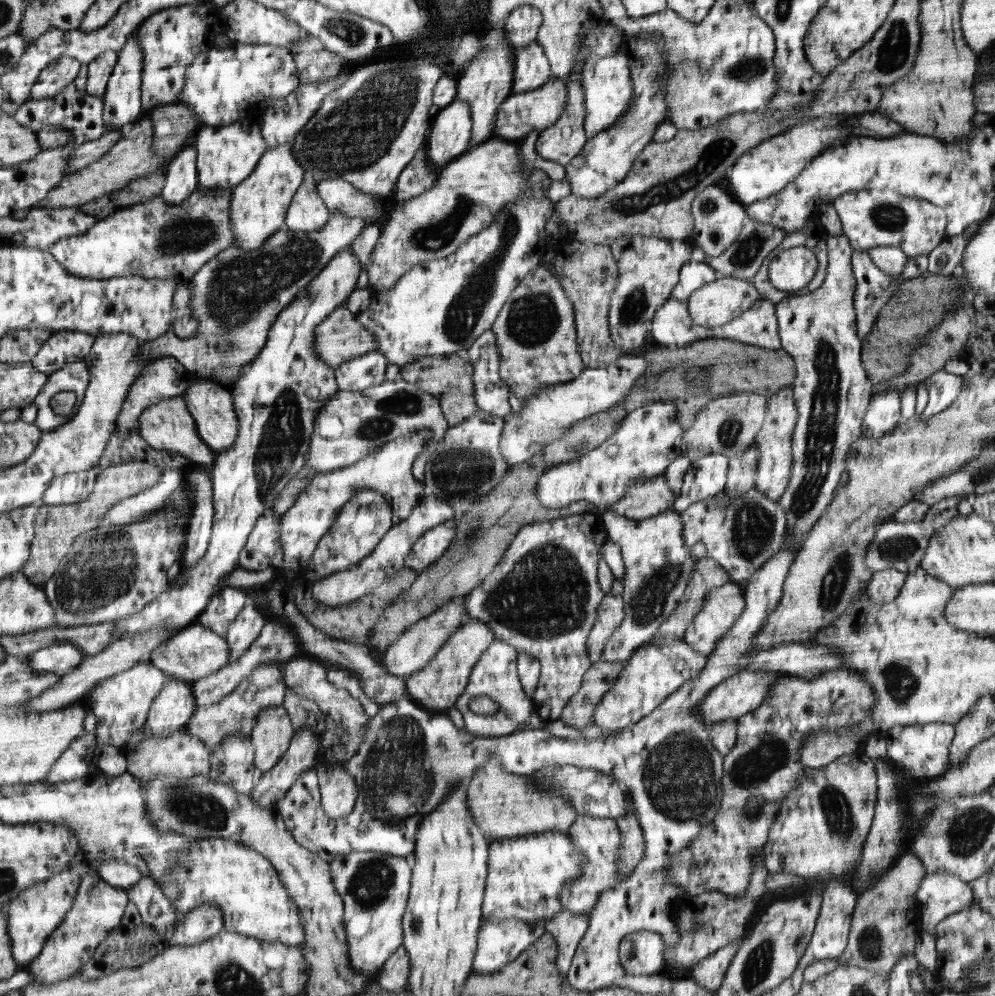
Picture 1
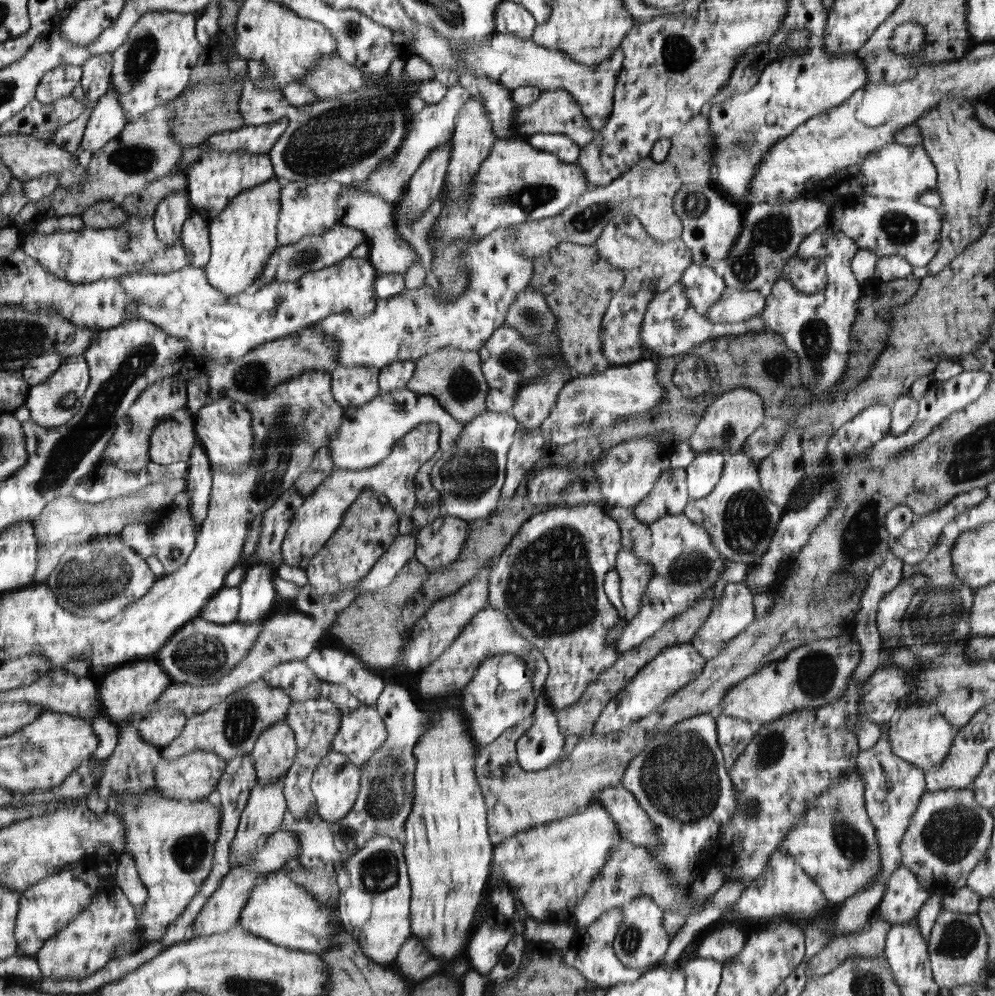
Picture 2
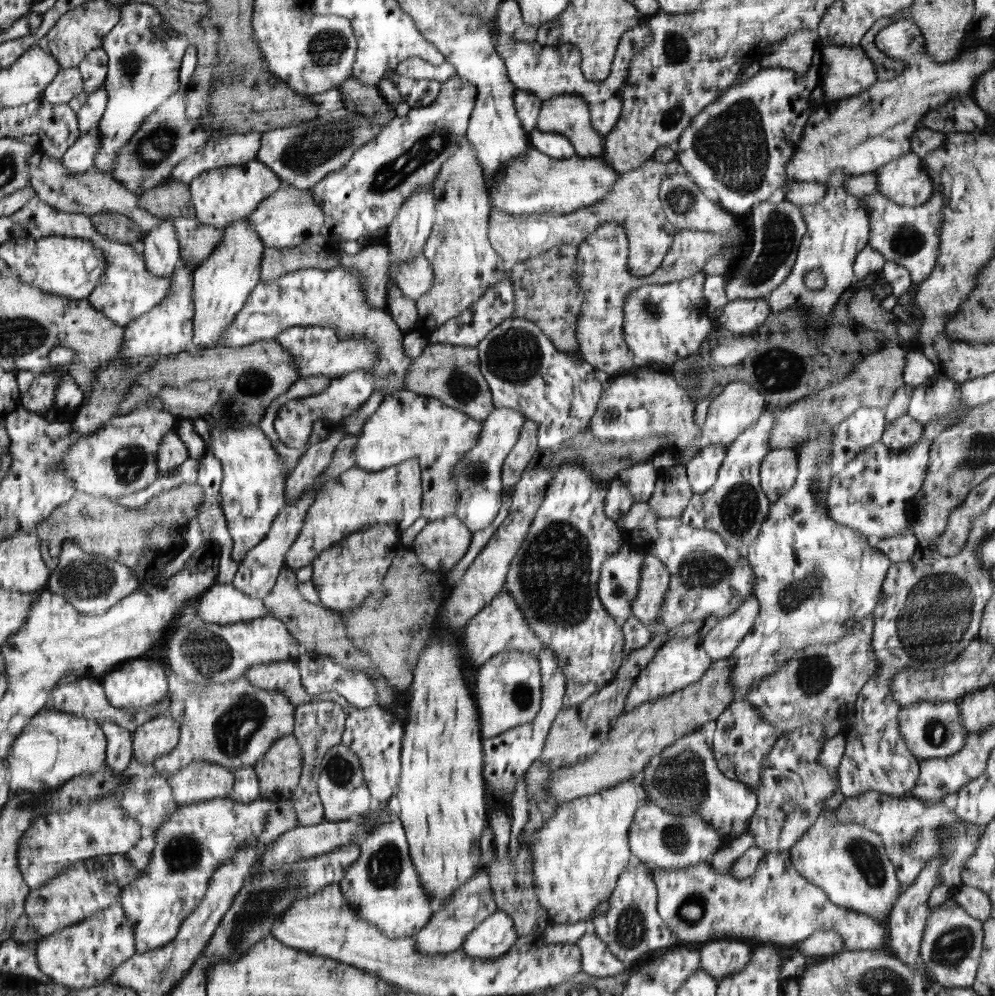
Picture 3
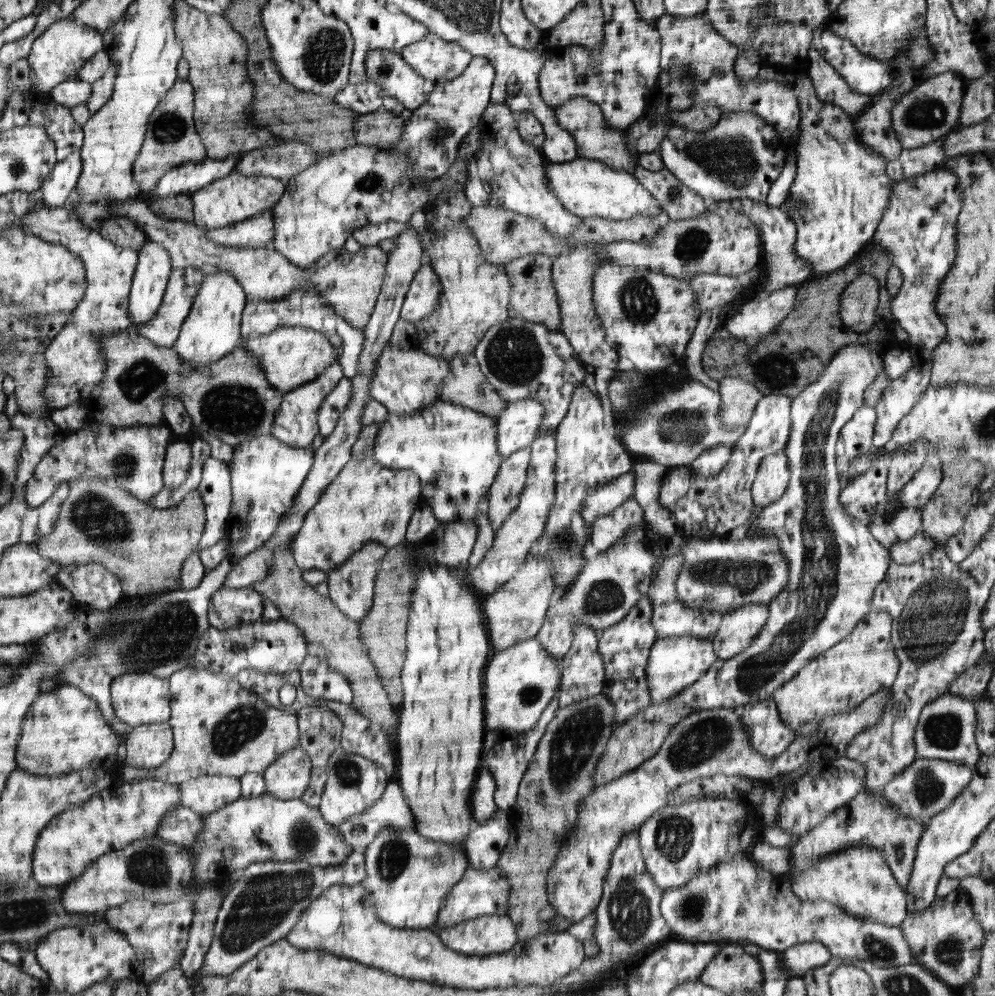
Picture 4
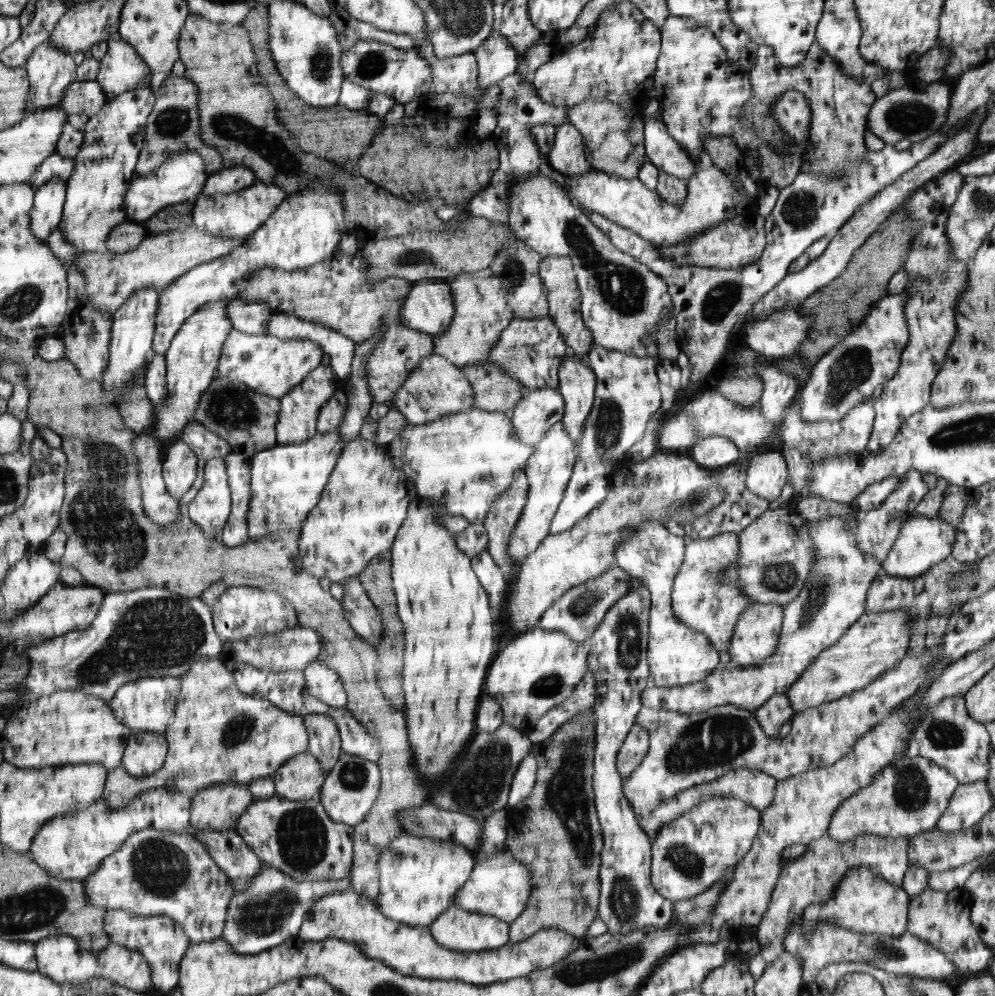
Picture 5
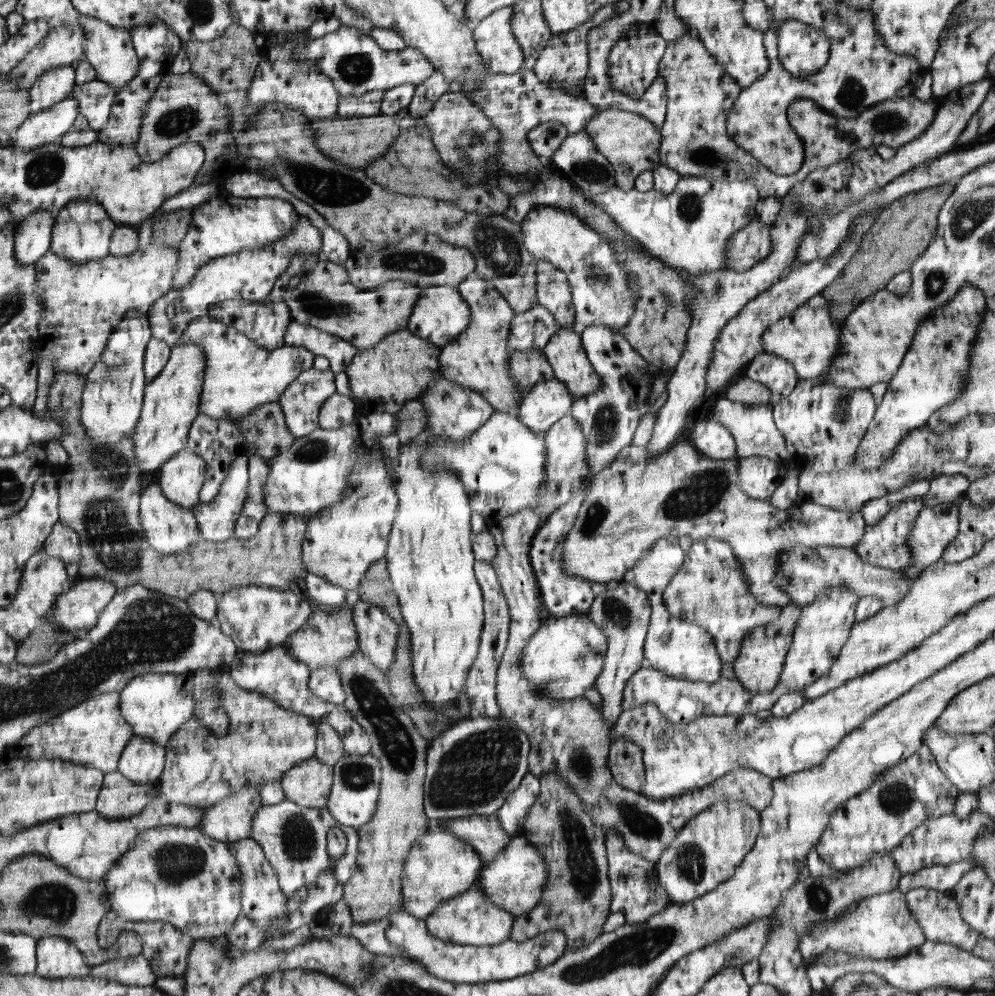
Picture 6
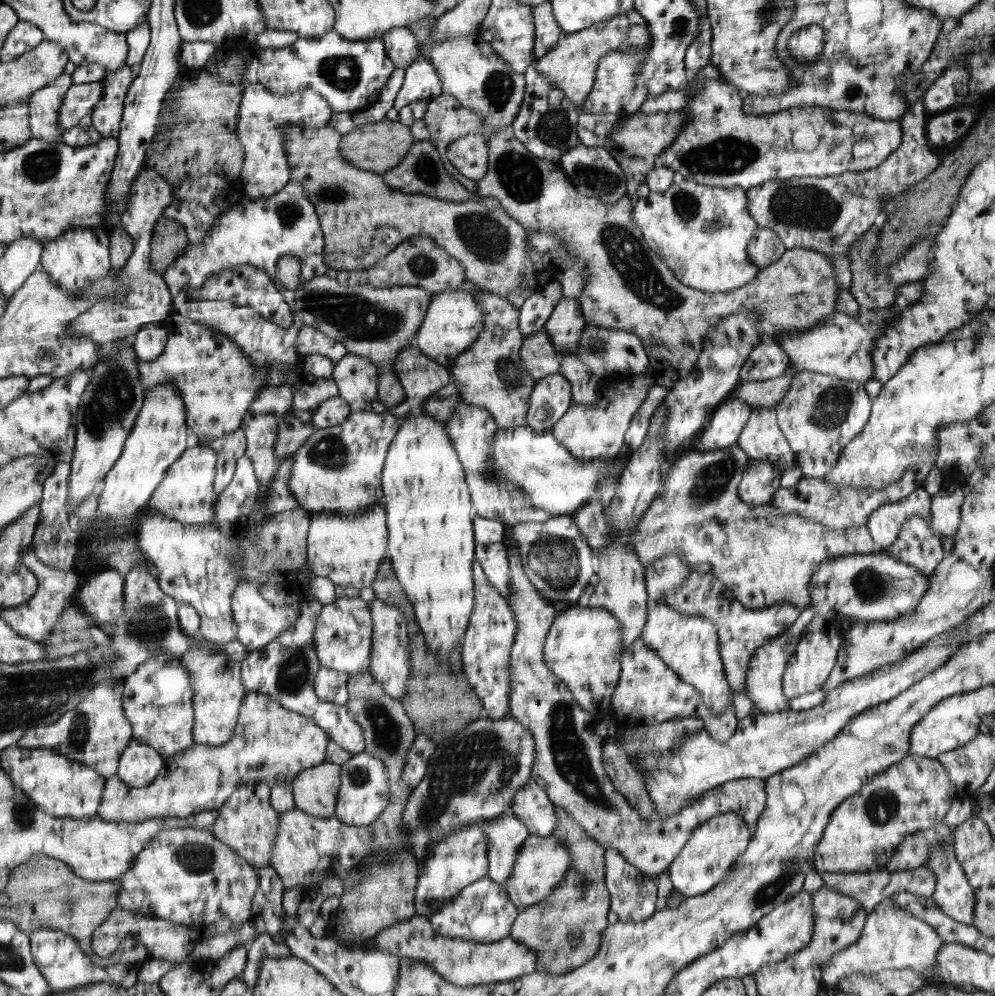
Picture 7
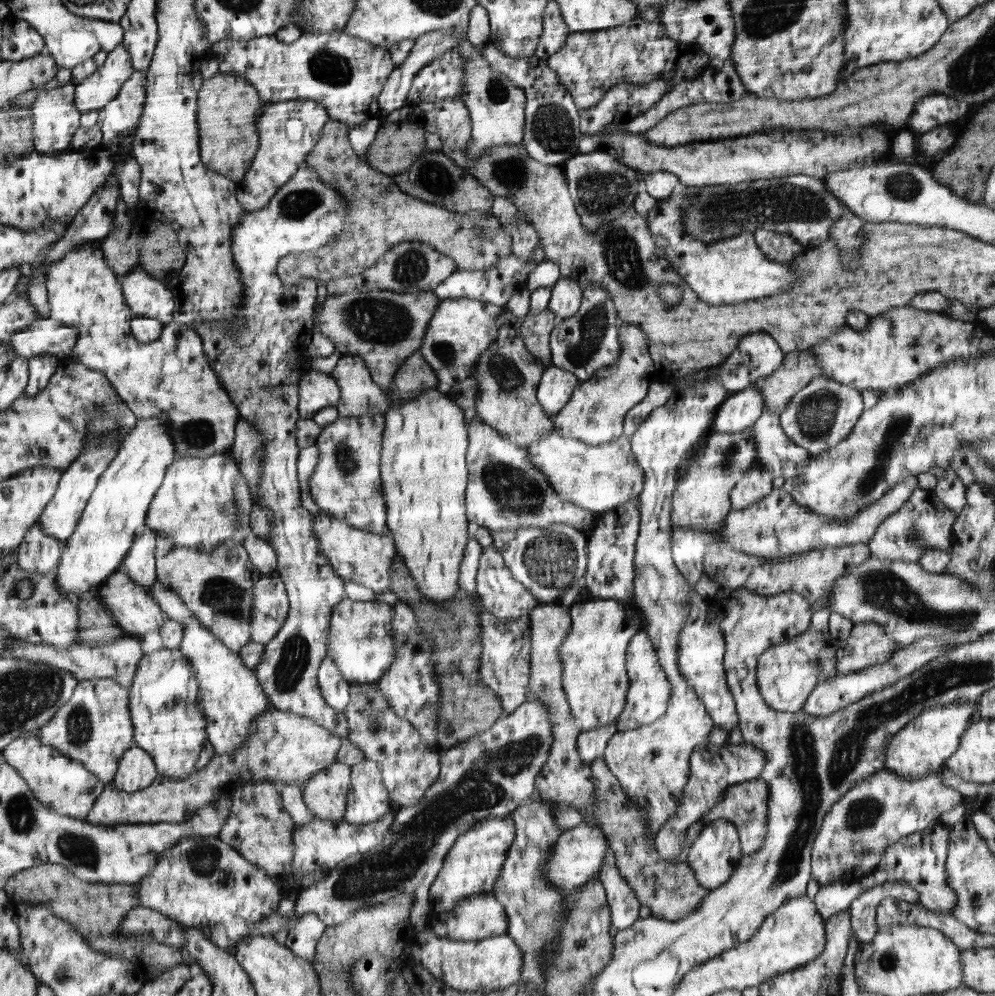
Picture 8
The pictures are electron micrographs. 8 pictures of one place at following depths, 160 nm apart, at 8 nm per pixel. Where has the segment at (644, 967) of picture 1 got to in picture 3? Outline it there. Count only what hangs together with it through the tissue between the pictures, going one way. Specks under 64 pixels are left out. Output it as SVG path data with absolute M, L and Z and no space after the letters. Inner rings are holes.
M633 860L621 870L616 888L608 898L608 907L604 913L594 916L590 928L608 946L613 957L629 968L648 952L665 951L675 942L672 932L656 911L656 888L651 874L645 865Z

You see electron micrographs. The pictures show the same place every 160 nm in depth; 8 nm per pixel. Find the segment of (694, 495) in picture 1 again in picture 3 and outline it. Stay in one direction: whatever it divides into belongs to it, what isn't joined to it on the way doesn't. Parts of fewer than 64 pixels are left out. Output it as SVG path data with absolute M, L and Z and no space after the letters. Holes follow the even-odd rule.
M703 445L686 462L686 476L689 487L693 493L704 493L709 487L713 486L718 476L725 448L718 445Z

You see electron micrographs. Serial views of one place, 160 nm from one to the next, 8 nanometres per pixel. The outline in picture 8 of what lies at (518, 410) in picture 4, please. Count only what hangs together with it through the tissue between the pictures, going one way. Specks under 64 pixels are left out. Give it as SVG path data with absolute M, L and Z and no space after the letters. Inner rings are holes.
M551 365L544 370L536 388L536 400L547 418L551 419L561 411L571 399L572 392L578 384L577 377L564 369Z

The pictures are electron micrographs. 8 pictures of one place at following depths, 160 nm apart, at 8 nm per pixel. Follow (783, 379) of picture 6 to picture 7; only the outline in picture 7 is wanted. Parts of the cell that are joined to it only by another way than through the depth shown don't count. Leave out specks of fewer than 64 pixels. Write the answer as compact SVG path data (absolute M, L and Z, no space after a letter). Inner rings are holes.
M762 340L753 346L739 370L739 383L777 378L790 368L785 352L774 342Z

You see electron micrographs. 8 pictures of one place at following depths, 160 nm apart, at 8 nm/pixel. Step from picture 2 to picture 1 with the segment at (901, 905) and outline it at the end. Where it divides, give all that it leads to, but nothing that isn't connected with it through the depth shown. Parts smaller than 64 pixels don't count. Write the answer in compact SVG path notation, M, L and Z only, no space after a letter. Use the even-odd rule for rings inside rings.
M933 872L925 875L915 890L914 902L921 926L935 940L935 925L946 916L967 908L975 900L970 885L949 875L949 872Z

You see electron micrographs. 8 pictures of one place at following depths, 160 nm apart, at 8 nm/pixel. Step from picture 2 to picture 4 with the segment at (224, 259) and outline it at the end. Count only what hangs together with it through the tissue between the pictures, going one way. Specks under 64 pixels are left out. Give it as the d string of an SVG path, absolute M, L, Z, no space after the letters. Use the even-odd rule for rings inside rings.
M226 272L204 273L200 292L194 298L187 318L181 323L180 334L175 338L172 350L185 365L205 367L229 355L240 343L240 316L246 303L244 289Z

